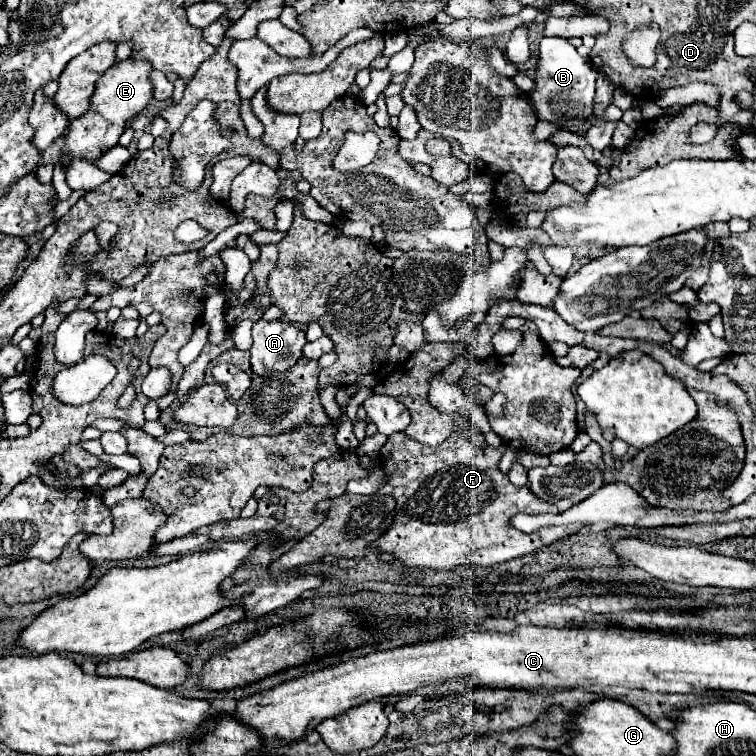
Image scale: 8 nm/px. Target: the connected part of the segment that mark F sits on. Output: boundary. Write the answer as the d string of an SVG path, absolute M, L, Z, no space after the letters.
M398 432L384 444L380 462L390 476L380 492L396 498L396 520L376 548L390 552L392 560L400 560L408 568L452 570L460 564L490 566L546 548L580 530L580 526L550 526L534 534L516 532L510 524L512 516L520 512L556 514L558 508L534 496L528 486L516 488L510 484L508 476L496 468L498 458L486 458L484 450L468 442L462 432L452 434L450 442L436 448Z

